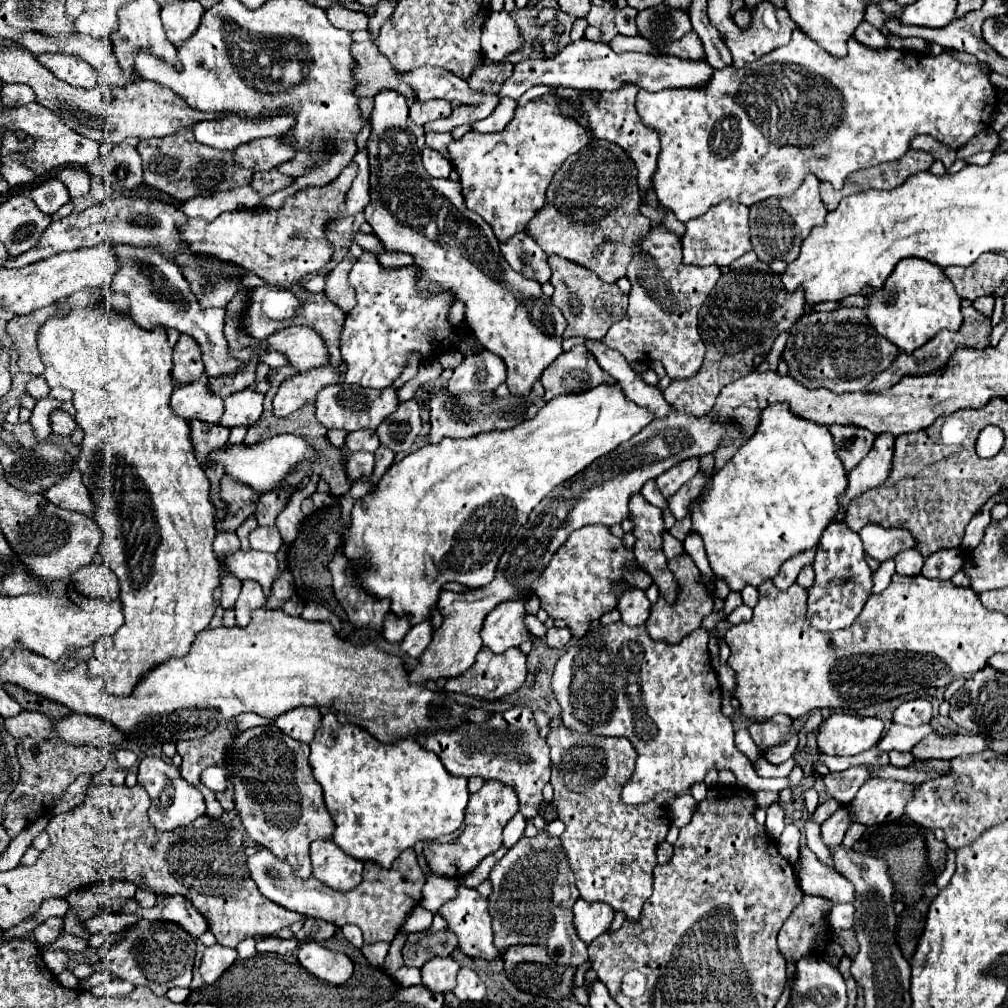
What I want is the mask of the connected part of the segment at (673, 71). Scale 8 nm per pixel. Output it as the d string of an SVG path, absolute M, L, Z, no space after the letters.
M580 39L564 47L554 59L524 59L516 63L516 69L508 81L504 81L504 89L500 91L500 99L520 99L530 87L536 85L552 85L552 87L576 87L576 89L600 89L600 91L616 91L626 83L638 85L640 89L648 91L662 91L662 89L700 89L704 87L714 69L708 61L688 61L678 59L674 55L644 55L644 53L614 53L608 45Z

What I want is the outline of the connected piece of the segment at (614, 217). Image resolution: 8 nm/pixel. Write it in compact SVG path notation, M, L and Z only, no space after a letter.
M594 139L584 149L580 149L580 153L568 157L568 161L558 169L548 187L544 207L540 209L540 213L536 213L536 217L532 217L524 233L530 235L546 255L566 257L568 261L596 273L602 281L614 283L616 279L624 277L624 269L628 267L628 259L632 259L636 241L644 231L650 229L650 219L636 211L640 203L642 201L636 185L636 167L632 165L630 157L618 145Z

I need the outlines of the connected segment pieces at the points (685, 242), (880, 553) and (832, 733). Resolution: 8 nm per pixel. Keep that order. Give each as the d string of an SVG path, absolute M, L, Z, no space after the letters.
M722 201L702 217L688 221L686 233L682 237L682 249L684 249L682 261L686 265L718 265L718 267L732 265L738 257L742 257L752 249L748 231L748 207L738 201Z
M866 525L858 531L866 555L876 561L894 559L900 551L912 549L916 545L914 537L906 529L880 529L878 525Z
M832 715L818 731L818 751L824 755L858 755L874 747L882 737L884 723L876 717Z

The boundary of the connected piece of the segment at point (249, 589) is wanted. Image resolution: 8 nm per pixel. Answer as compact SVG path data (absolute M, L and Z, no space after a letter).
M244 581L240 597L236 601L234 613L236 613L236 625L244 627L252 619L252 611L264 607L264 593L262 587L256 581Z

